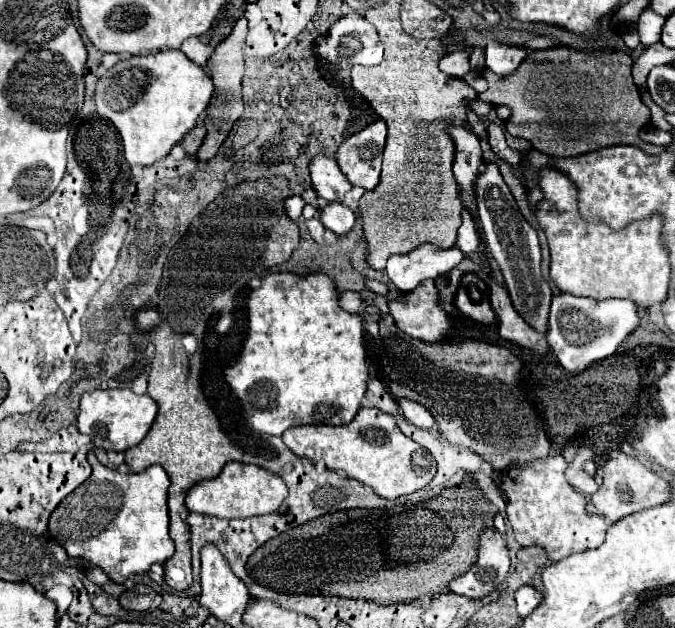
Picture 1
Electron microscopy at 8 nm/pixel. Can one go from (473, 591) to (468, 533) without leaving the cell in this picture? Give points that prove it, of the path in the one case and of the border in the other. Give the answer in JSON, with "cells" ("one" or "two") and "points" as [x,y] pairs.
{"cells":"two","points":[[449,586],[449,583],[454,578],[469,570],[477,562],[481,533],[486,528],[493,527]]}

